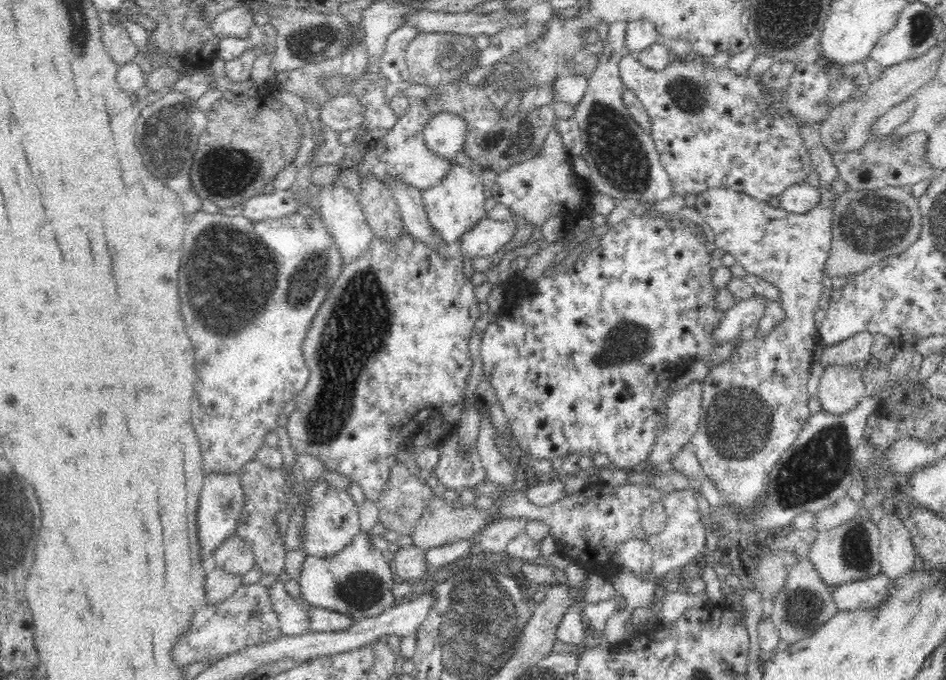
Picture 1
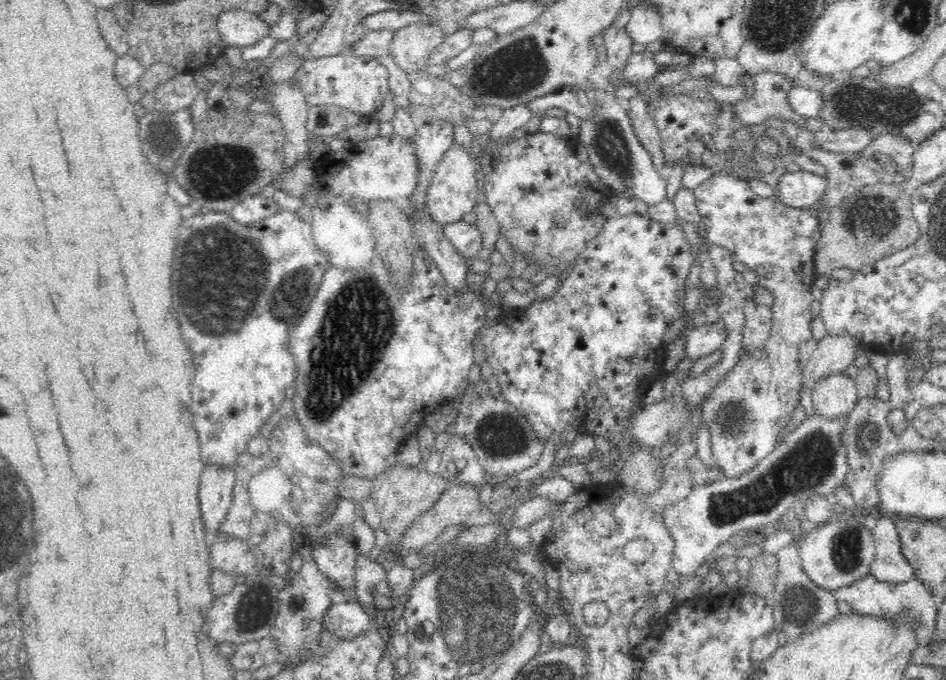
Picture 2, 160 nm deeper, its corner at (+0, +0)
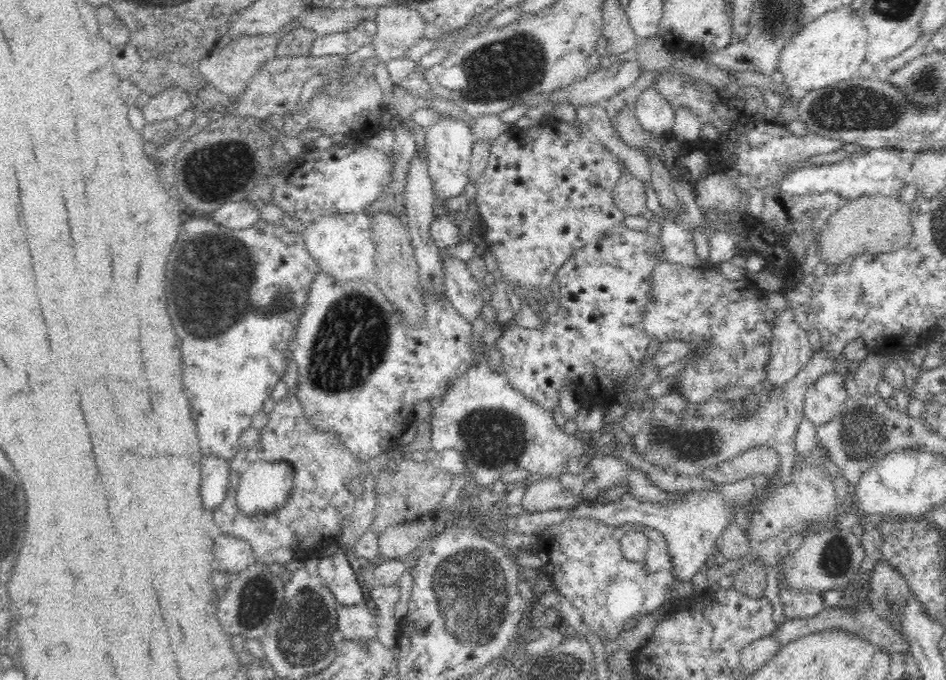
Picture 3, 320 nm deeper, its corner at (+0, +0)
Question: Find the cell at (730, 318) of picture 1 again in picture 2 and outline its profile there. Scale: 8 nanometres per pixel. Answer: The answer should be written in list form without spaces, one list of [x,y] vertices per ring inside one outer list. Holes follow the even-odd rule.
[[[721,317],[717,323],[708,324],[698,321],[693,329],[686,335],[685,357],[693,361],[707,354],[712,354],[722,348],[726,342],[727,330]]]

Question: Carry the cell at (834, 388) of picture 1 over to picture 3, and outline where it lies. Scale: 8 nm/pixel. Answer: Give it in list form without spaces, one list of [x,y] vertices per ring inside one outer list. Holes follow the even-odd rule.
[[[836,372],[822,375],[805,394],[803,414],[814,424],[832,420],[845,407],[846,377]]]

